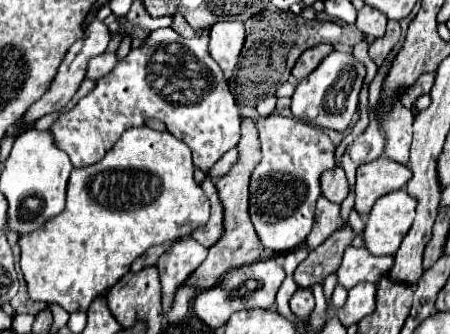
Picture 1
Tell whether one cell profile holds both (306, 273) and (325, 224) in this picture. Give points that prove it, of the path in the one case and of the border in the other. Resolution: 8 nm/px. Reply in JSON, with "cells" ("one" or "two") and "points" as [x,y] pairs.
{"cells":"two","points":[[309,250],[316,250],[318,248],[318,245],[321,245],[332,233],[337,232],[337,230],[341,228],[341,226],[343,226],[344,223]]}

